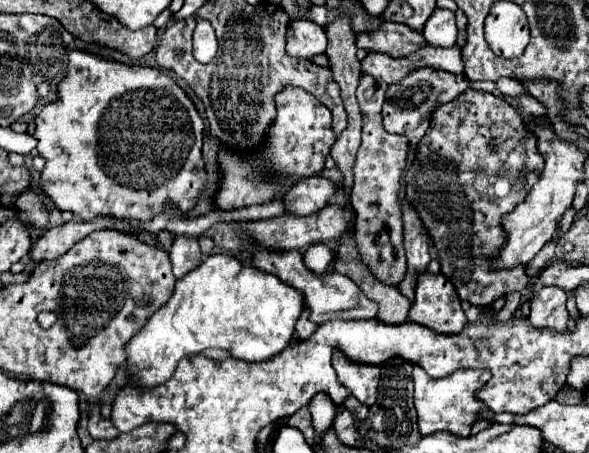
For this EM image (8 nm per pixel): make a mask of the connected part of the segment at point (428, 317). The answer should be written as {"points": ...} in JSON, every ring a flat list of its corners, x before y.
{"points":[[427,271,417,279,409,319,445,335,459,333,467,321,455,287,445,279,445,275,433,275]]}

